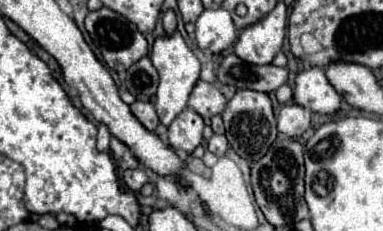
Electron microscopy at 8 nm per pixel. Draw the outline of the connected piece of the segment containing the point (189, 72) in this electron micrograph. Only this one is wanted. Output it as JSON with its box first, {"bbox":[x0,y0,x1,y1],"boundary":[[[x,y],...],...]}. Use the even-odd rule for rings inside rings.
{"bbox":[151,30,199,126],"boundary":[[[175,30],[171,36],[161,36],[161,38],[155,38],[153,42],[153,48],[151,48],[151,62],[153,66],[157,68],[159,72],[159,88],[157,88],[157,102],[155,102],[155,108],[157,108],[157,114],[159,114],[159,120],[161,124],[169,126],[175,116],[187,106],[187,100],[189,100],[189,94],[195,86],[195,82],[199,80],[199,60],[197,56],[191,52],[191,48],[185,44],[183,36],[179,34],[179,30]]]}

